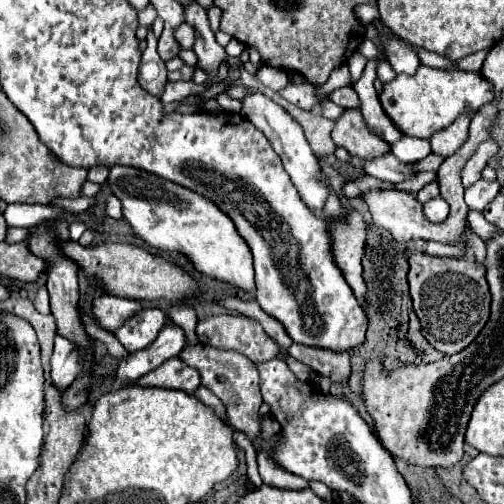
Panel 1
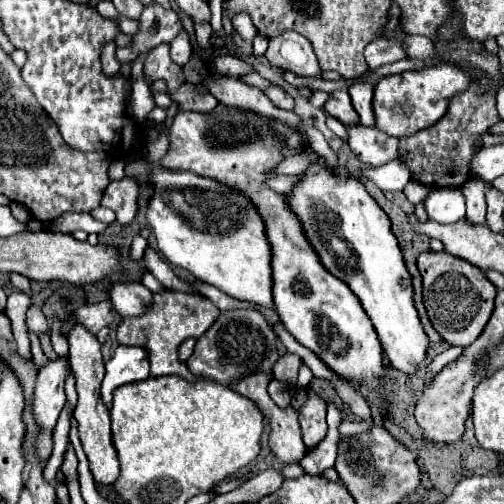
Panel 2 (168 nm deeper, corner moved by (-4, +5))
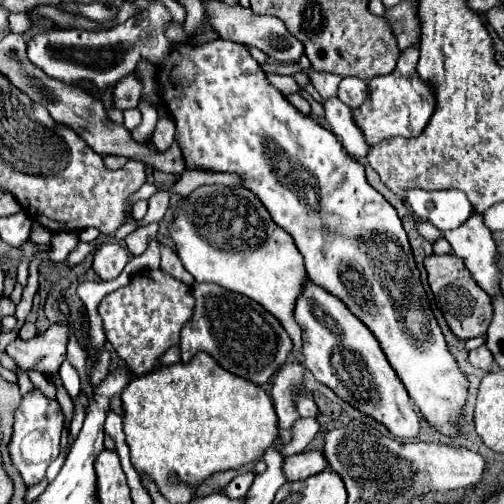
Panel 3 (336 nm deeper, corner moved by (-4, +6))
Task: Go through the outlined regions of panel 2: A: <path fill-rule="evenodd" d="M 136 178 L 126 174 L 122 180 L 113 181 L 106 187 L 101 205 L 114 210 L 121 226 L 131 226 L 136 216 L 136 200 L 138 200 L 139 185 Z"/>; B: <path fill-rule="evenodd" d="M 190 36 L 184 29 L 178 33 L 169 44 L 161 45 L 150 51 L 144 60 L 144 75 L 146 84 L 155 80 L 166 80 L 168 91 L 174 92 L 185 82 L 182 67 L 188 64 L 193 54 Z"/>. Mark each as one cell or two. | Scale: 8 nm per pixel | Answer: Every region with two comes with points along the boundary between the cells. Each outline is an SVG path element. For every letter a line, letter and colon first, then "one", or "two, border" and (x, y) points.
A: one
B: two, border (169, 44), (171, 59), (181, 67)

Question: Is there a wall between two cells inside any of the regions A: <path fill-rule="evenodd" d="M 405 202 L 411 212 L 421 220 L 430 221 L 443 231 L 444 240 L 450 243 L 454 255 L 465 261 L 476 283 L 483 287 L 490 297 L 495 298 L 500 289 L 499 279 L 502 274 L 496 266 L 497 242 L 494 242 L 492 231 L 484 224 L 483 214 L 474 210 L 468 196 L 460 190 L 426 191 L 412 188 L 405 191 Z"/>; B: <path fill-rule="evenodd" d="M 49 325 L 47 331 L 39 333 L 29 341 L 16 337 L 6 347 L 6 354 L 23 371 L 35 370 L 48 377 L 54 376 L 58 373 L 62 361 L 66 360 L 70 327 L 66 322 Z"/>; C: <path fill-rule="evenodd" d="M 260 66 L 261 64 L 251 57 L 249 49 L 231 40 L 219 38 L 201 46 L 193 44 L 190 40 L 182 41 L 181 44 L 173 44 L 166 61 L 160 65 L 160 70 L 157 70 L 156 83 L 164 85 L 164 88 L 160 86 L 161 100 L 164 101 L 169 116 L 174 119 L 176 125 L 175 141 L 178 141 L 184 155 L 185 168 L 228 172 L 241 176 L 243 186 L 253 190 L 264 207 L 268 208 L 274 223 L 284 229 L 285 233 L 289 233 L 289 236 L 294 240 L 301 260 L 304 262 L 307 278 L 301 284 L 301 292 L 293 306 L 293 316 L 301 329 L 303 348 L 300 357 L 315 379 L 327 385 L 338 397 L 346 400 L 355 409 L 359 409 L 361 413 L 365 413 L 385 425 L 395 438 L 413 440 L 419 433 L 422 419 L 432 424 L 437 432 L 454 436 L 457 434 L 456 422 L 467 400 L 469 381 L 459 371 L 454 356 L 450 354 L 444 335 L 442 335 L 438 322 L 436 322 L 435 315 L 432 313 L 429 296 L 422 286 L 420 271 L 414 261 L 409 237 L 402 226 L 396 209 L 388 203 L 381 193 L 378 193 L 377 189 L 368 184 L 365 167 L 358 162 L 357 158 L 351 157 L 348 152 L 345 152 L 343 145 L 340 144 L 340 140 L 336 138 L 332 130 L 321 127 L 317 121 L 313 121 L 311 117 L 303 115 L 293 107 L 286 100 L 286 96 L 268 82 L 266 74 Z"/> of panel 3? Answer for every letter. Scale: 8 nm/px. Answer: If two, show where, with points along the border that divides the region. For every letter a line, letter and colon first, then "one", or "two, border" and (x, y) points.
A: two, border (474, 210), (462, 224), (443, 232)
B: one
C: two, border (307, 278), (337, 296), (369, 330), (422, 418)

